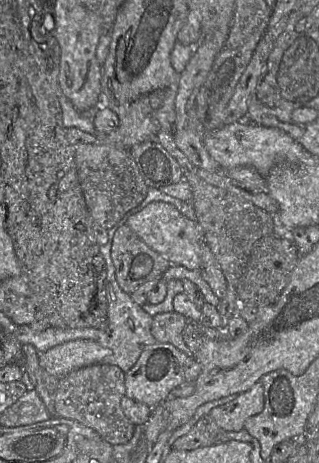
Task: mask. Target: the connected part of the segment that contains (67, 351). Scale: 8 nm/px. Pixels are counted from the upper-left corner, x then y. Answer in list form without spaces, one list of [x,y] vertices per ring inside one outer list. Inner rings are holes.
[[[72,340],[39,354],[41,367],[62,378],[85,366],[100,364],[110,351],[91,340]]]

